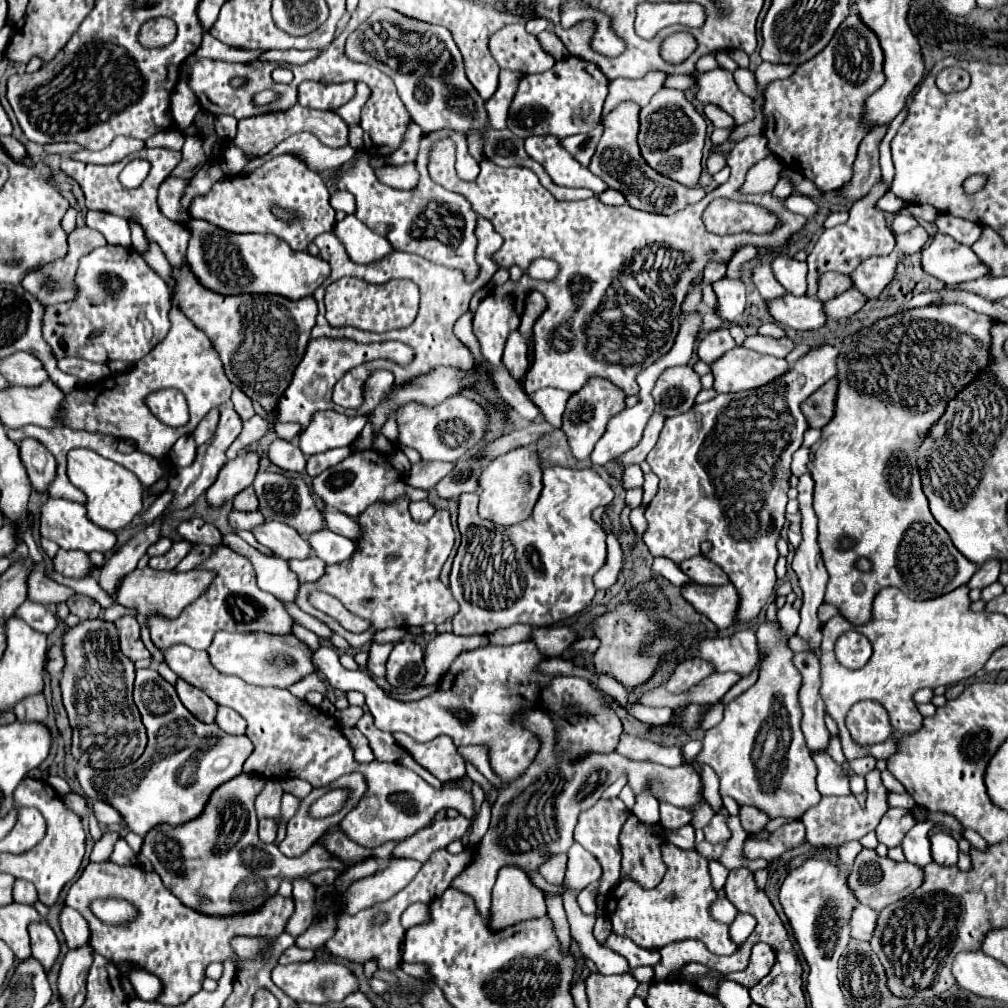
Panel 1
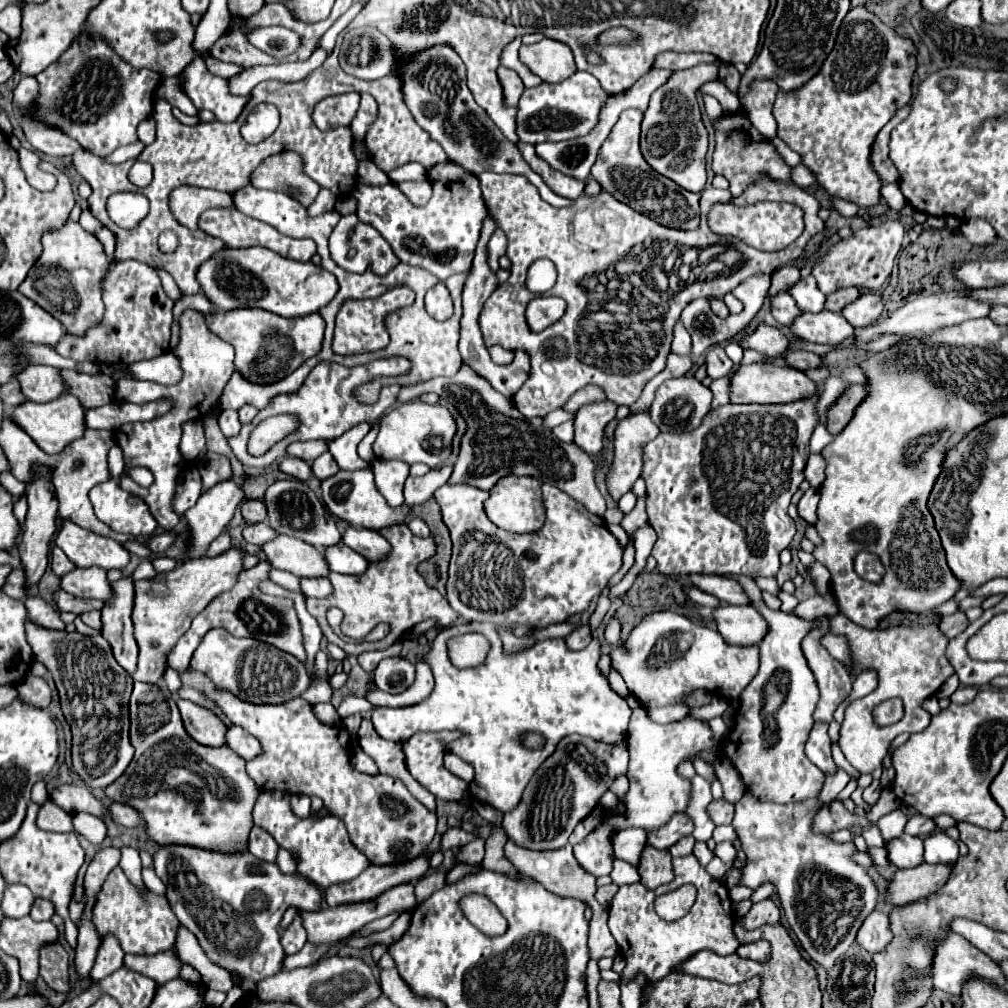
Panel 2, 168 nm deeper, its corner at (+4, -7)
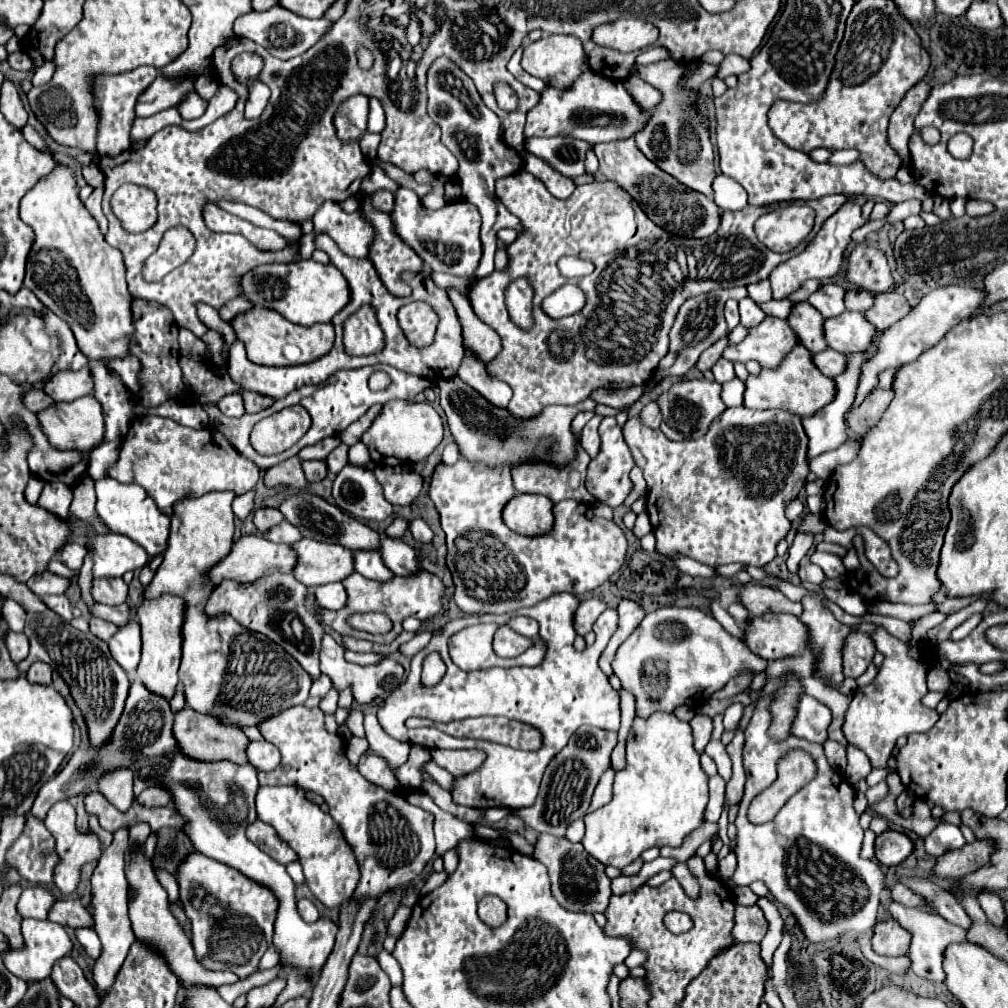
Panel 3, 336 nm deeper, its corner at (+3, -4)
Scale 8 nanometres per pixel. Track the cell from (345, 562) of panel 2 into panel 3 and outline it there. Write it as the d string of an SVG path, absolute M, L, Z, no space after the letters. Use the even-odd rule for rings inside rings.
M355 551L355 571L365 575L367 579L375 581L389 581L393 579L393 571L383 567L383 559L379 559L379 551Z

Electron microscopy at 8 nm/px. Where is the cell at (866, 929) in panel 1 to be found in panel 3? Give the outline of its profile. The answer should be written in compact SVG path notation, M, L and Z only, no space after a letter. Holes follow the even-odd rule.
M893 919L879 923L873 933L873 949L879 955L893 955L893 957L907 955L909 941L911 941L911 933L899 927Z

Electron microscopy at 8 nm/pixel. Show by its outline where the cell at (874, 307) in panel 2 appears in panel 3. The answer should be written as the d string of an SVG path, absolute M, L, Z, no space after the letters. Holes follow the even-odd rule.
M887 291L887 293L875 295L875 305L869 311L865 311L865 317L879 331L885 331L887 327L891 327L899 319L903 319L903 315L907 315L909 311L911 311L911 305L907 303L907 299L903 295Z

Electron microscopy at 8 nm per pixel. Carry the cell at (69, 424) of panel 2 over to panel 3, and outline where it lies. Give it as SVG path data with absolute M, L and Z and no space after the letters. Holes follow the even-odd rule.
M93 395L75 399L71 403L55 403L55 407L49 407L47 411L41 411L37 415L51 445L57 449L73 449L75 445L75 449L79 451L91 451L97 445L101 445L105 439L105 421L103 421L101 403Z

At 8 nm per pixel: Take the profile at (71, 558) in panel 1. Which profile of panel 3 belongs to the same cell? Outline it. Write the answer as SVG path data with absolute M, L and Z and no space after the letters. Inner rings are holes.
M95 579L93 581L93 597L97 603L119 605L127 601L127 585L123 579Z

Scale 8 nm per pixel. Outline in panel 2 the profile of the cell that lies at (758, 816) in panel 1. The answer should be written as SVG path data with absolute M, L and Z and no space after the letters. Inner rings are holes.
M744 794L742 800L734 804L732 826L748 856L748 864L742 868L744 874L742 884L755 890L764 882L774 882L786 920L794 930L796 938L800 940L800 946L814 964L830 972L836 960L854 942L856 932L864 922L864 918L874 910L880 892L872 882L872 878L868 876L868 872L850 860L850 856L856 852L856 846L852 842L834 844L824 834L812 834L810 824L816 808L818 808L818 798L796 804L774 804L774 802L760 802L754 796Z

